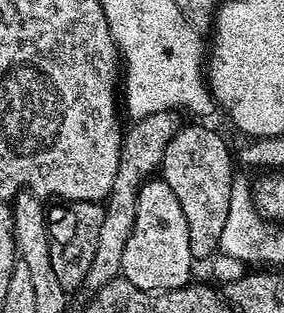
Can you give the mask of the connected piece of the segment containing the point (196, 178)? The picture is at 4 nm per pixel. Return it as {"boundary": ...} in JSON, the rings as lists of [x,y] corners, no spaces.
{"boundary":[[[182,124],[171,143],[167,143],[167,151],[163,151],[159,177],[171,187],[171,191],[175,191],[175,199],[179,199],[183,215],[187,215],[187,239],[194,259],[212,258],[220,250],[234,172],[234,154],[229,154],[224,139],[205,125]]]}

